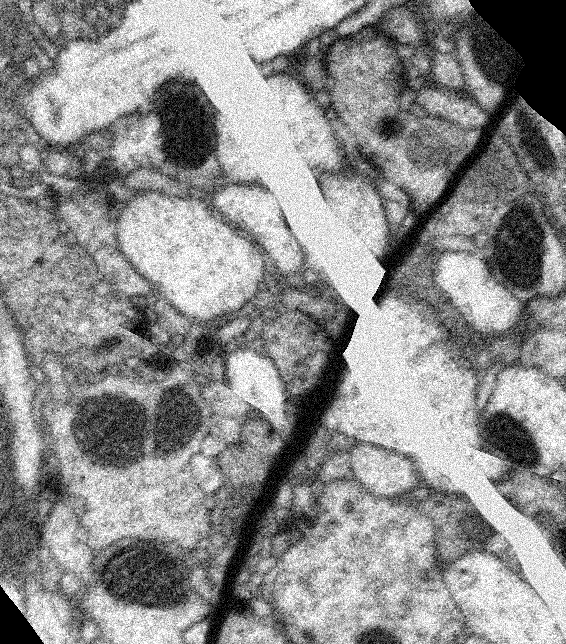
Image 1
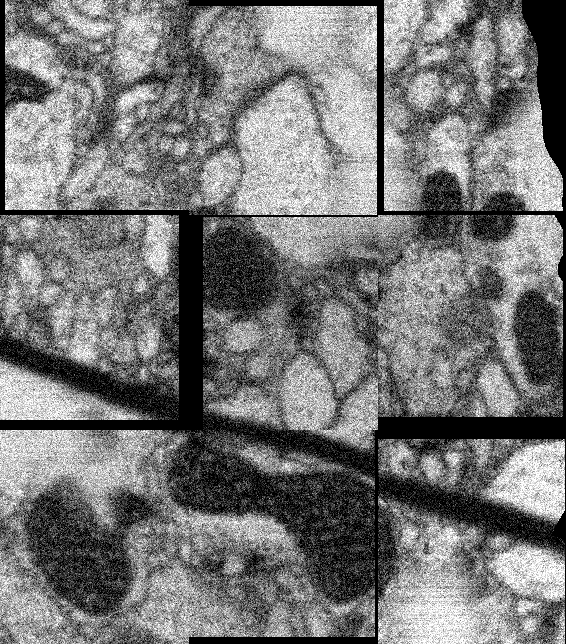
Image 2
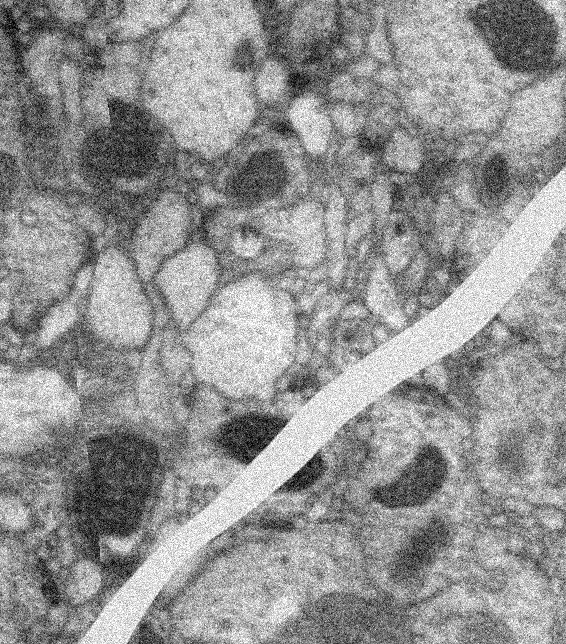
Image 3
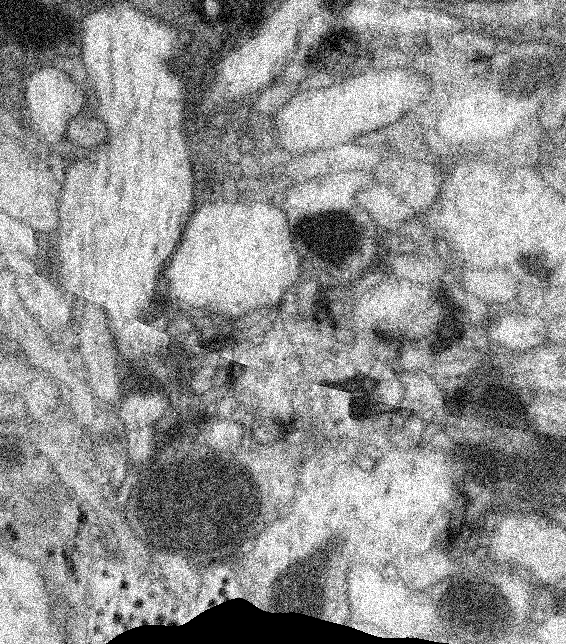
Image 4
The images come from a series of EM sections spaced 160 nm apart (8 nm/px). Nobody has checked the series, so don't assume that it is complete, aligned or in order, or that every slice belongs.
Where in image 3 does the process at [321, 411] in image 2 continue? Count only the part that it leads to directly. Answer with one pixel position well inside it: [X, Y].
[189, 277]

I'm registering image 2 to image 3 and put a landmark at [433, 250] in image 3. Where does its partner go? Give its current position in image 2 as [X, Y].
[24, 326]

